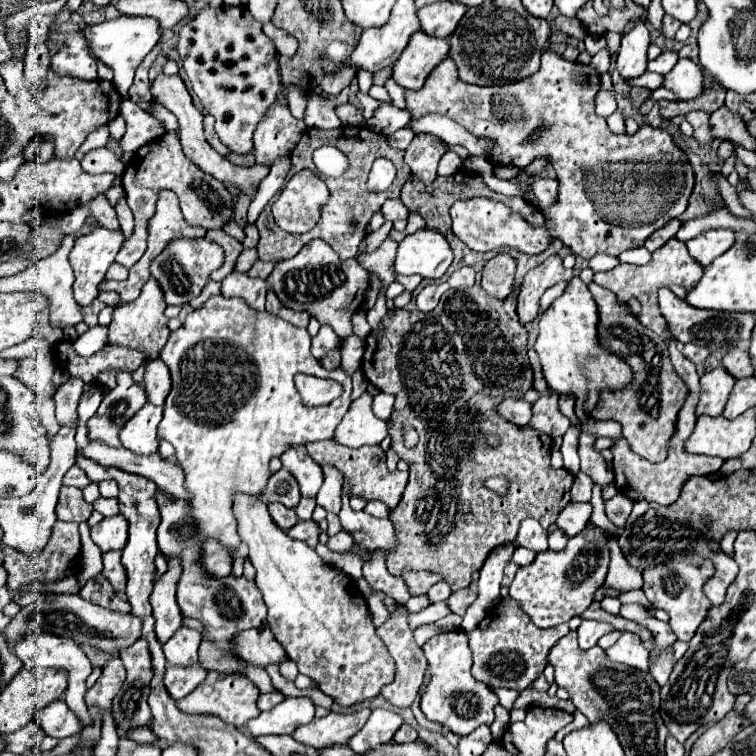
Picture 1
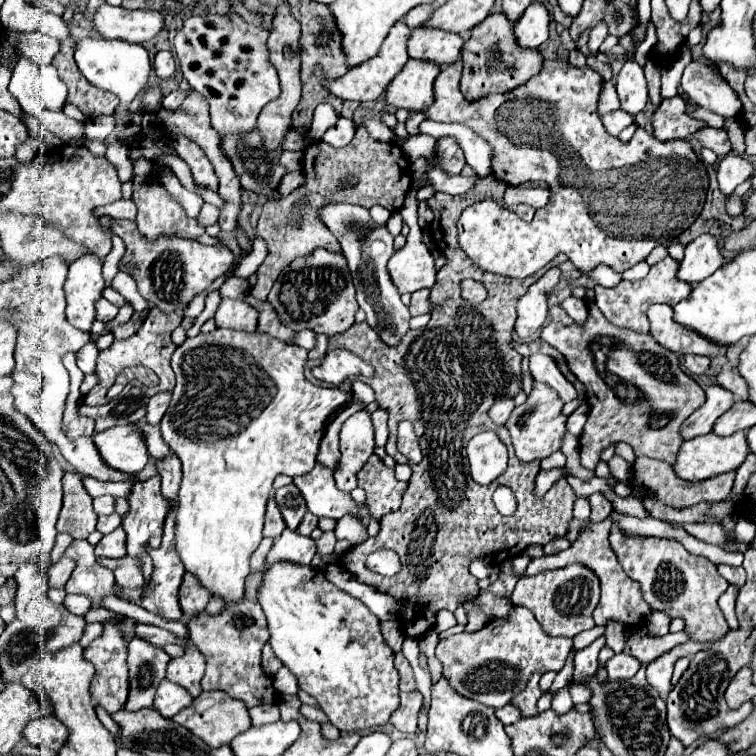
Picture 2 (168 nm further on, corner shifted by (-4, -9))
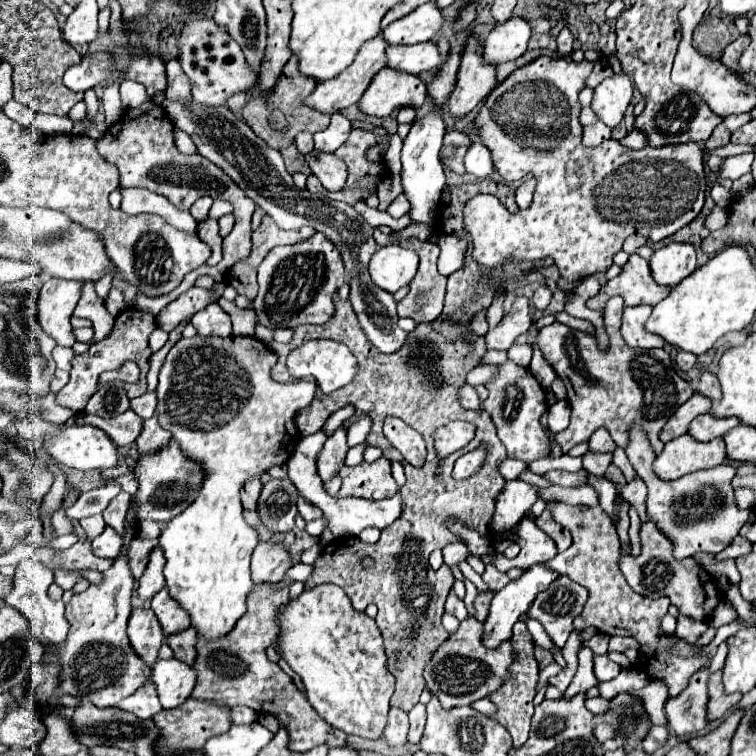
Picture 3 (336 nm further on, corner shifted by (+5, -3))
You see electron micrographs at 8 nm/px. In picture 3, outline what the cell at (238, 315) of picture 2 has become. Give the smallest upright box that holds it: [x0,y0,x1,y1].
[190,302,232,338]

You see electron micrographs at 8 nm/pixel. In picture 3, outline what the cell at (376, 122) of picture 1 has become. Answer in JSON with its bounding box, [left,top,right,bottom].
[466,142,492,178]

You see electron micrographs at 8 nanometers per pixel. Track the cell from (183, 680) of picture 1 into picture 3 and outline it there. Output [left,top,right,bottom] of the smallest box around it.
[118,682,162,720]

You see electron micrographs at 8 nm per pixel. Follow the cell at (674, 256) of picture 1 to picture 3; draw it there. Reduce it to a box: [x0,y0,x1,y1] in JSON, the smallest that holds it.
[586,254,670,310]

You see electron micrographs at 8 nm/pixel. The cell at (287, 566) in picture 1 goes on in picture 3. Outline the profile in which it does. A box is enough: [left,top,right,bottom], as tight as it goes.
[278,584,394,740]

